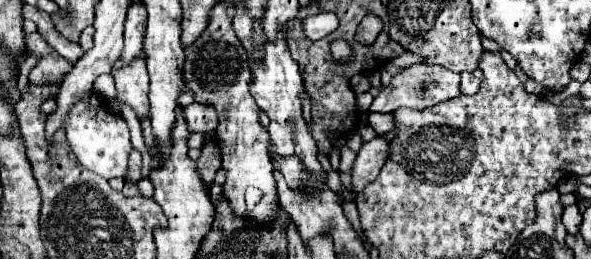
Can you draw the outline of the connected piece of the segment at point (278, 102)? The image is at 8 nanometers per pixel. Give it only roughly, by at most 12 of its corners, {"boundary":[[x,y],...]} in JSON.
{"boundary":[[278,33],[252,63],[270,153],[324,171],[302,119],[298,63]]}

